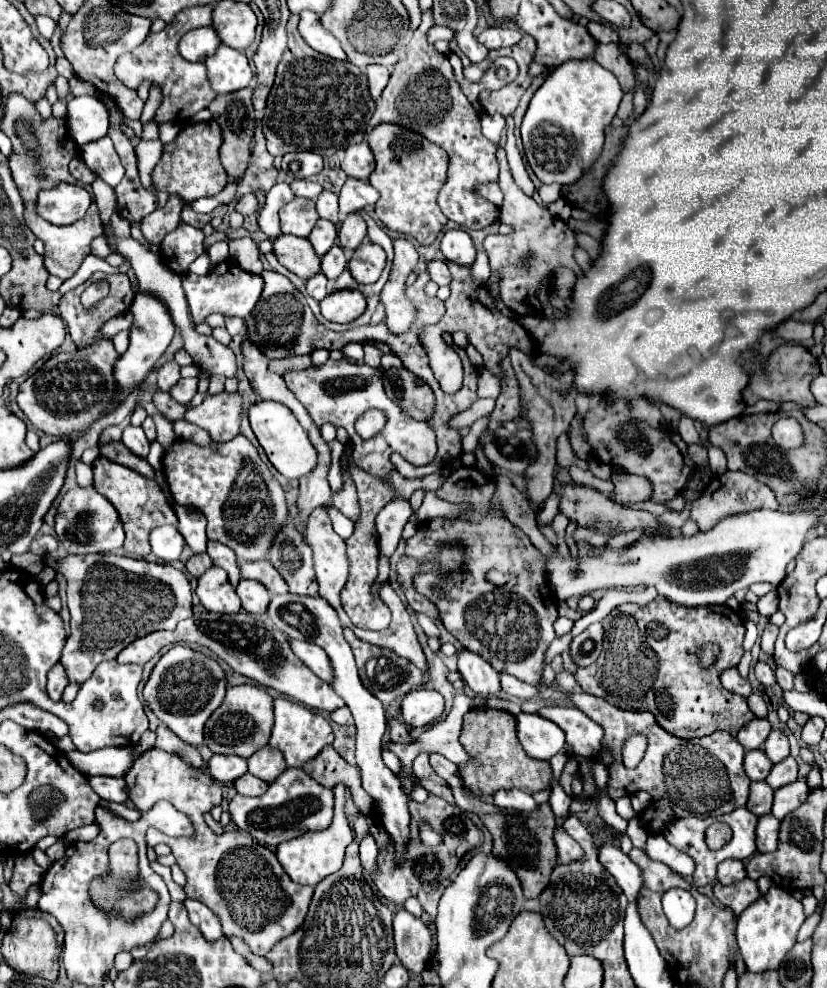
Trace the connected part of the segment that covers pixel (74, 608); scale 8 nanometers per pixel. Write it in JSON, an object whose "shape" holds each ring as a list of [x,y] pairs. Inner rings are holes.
{"shape":[[[68,554],[60,560],[46,556],[44,562],[68,580],[68,610],[70,610],[70,636],[62,652],[62,664],[70,676],[70,682],[82,684],[92,676],[96,666],[104,660],[114,660],[130,642],[146,636],[154,630],[174,630],[176,624],[192,616],[192,590],[184,572],[168,564],[156,564],[148,560],[136,560],[116,554]]]}

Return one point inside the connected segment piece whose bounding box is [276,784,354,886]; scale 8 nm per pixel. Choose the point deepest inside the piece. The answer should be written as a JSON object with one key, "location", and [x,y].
{"location":[307,859]}

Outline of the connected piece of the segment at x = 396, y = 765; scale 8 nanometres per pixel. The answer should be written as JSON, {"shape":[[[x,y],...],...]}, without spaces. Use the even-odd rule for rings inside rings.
{"shape":[[[382,751],[382,759],[385,765],[395,774],[399,774],[401,772],[401,762],[398,757],[389,751]]]}

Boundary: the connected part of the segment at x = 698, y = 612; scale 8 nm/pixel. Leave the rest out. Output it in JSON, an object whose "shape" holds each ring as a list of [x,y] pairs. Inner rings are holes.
{"shape":[[[658,596],[646,606],[616,606],[604,620],[604,650],[596,666],[574,672],[584,692],[600,696],[622,710],[652,712],[656,722],[678,738],[700,738],[716,730],[738,734],[742,724],[754,718],[744,696],[728,692],[720,684],[720,674],[742,658],[744,624],[736,610],[728,606],[678,606]],[[716,642],[722,652],[710,670],[698,668],[698,646]],[[658,656],[658,674],[656,674]],[[666,690],[672,700],[666,700]]]}

